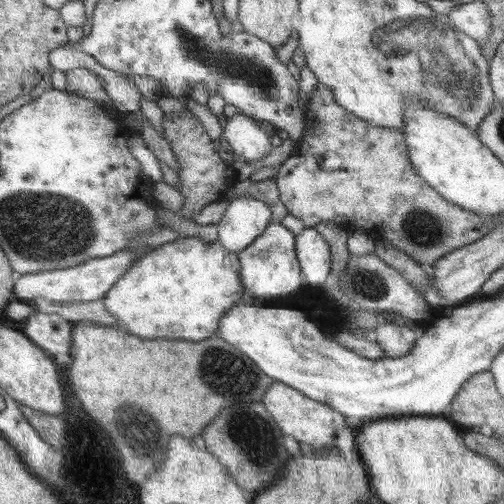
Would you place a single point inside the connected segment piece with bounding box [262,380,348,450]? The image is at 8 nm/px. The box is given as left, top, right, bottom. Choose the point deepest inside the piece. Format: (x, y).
(315, 423)

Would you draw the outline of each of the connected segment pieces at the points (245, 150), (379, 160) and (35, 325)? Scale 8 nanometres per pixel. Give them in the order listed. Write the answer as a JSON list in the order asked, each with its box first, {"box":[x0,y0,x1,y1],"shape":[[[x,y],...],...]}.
[{"box":[224,113,272,162],"shape":[[[240,113],[228,117],[224,126],[224,137],[234,154],[247,162],[266,158],[272,153],[268,134],[252,117]]]},{"box":[274,85,490,269],"shape":[[[319,85],[308,102],[308,138],[296,143],[294,152],[281,164],[274,177],[279,188],[280,200],[286,205],[288,213],[293,217],[300,218],[306,226],[314,226],[317,222],[332,221],[347,230],[362,229],[372,234],[375,240],[386,237],[396,248],[408,253],[417,263],[422,264],[427,269],[432,266],[439,258],[442,258],[448,251],[459,249],[468,243],[478,241],[490,232],[489,226],[483,223],[481,218],[468,210],[462,210],[457,204],[452,204],[448,199],[440,196],[439,191],[427,183],[412,166],[408,142],[404,139],[404,134],[394,127],[376,126],[372,122],[361,119],[358,115],[346,111],[339,103],[336,103],[335,92],[328,86]]]},{"box":[20,310,74,357],"shape":[[[36,310],[36,314],[32,313],[22,324],[24,326],[20,328],[24,334],[53,357],[70,352],[70,336],[74,326],[67,319],[49,311],[43,313]]]}]

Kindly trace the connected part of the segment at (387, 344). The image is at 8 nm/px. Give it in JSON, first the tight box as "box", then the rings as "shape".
{"box":[373,321,416,357],"shape":[[[388,321],[374,330],[373,338],[384,350],[385,357],[407,356],[413,349],[416,334],[402,321]]]}

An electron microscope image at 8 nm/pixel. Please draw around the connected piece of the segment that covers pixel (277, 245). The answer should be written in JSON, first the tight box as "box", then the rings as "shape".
{"box":[238,221,305,298],"shape":[[[280,221],[271,222],[267,229],[247,249],[238,253],[242,285],[250,296],[258,298],[274,298],[296,292],[305,279],[295,251],[296,235],[284,227]]]}

